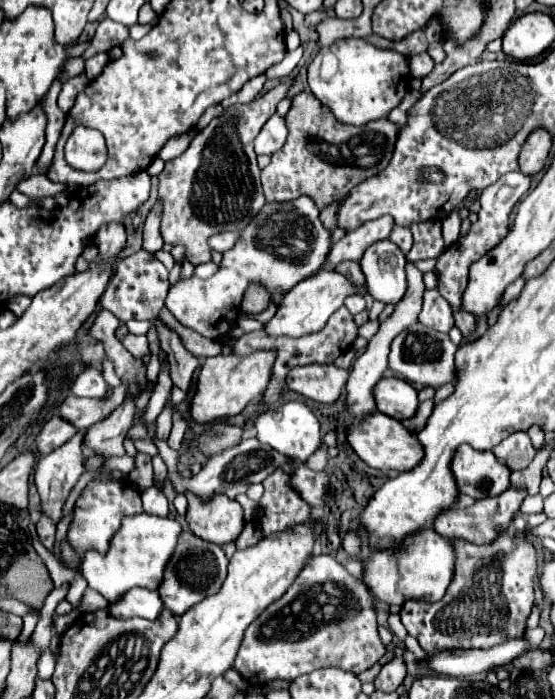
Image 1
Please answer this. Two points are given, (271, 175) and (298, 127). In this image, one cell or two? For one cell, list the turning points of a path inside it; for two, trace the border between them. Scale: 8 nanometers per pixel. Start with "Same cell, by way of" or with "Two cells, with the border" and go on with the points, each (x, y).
Same cell, by way of (276, 169)

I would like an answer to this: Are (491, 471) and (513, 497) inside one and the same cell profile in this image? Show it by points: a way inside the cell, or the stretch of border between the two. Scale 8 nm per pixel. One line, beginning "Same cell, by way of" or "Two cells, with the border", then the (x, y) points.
Two cells, with the border (471, 501), (480, 501), (492, 496), (500, 495), (501, 493), (503, 493), (503, 491), (506, 491), (509, 488), (510, 484)

